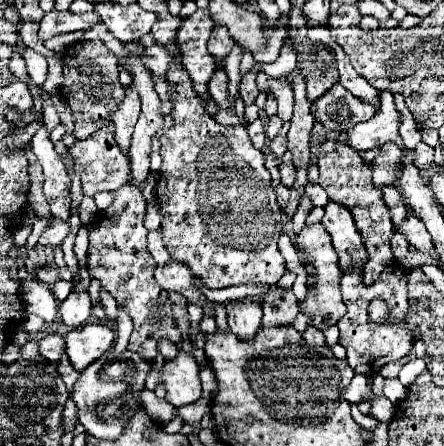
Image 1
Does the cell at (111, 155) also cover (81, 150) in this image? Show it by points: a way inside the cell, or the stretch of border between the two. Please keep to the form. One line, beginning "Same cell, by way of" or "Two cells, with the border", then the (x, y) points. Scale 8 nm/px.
Same cell, by way of (96, 149)

